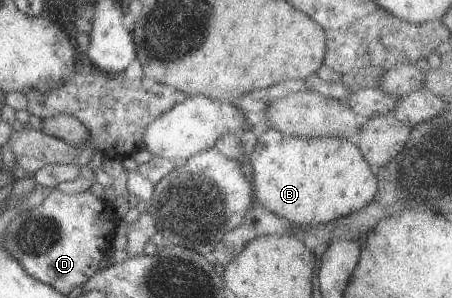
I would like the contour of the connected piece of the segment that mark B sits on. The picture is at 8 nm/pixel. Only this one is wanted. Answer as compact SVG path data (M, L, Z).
M269 128L256 137L250 156L253 169L252 199L267 211L286 219L291 224L320 226L345 217L369 203L376 193L374 169L363 159L355 141L335 136L288 136Z

